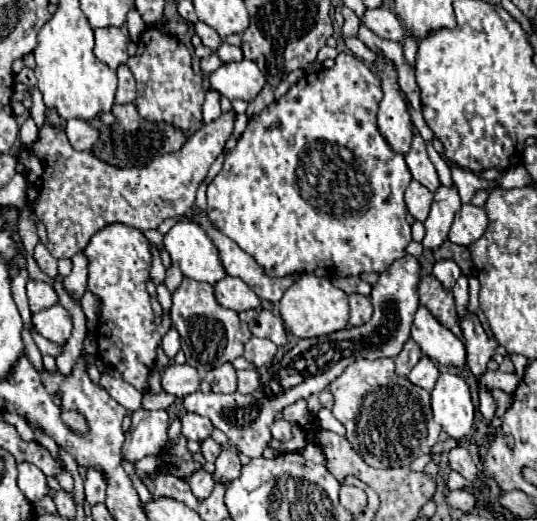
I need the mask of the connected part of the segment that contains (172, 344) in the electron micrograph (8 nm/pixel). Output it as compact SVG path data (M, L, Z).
M170 328L170 332L164 336L162 348L164 348L164 354L166 354L170 360L174 360L174 356L176 356L178 350L180 350L180 336L178 336L178 332L176 332L174 328Z

